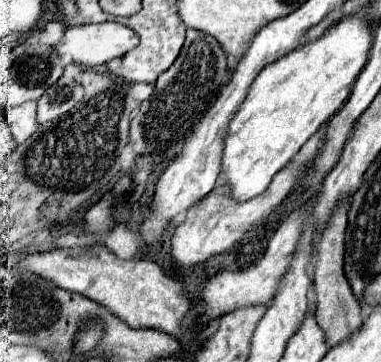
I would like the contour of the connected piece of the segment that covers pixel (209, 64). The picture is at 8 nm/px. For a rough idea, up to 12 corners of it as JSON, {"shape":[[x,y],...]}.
{"shape":[[188,30],[130,122],[138,156],[186,138],[226,82],[226,54]]}

